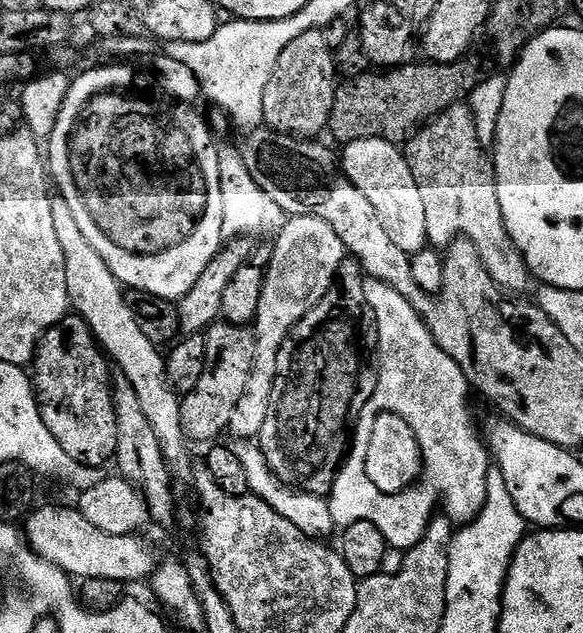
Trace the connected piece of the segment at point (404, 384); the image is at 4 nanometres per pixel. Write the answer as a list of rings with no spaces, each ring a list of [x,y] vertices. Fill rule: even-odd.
[[[367,278],[364,297],[368,297],[374,323],[378,326],[378,384],[374,396],[358,414],[348,461],[343,462],[334,479],[328,502],[335,528],[341,529],[356,521],[372,521],[372,525],[384,533],[391,548],[407,552],[426,536],[438,502],[442,502],[446,510],[443,511],[445,518],[455,525],[471,523],[478,516],[488,493],[492,456],[483,436],[482,439],[478,436],[478,427],[470,412],[470,382],[460,365],[436,345],[420,313],[416,313],[413,305],[396,293],[392,285],[384,285],[384,281]],[[381,415],[395,415],[408,421],[422,450],[421,481],[398,495],[380,493],[380,489],[368,481],[366,472],[372,425]]]

